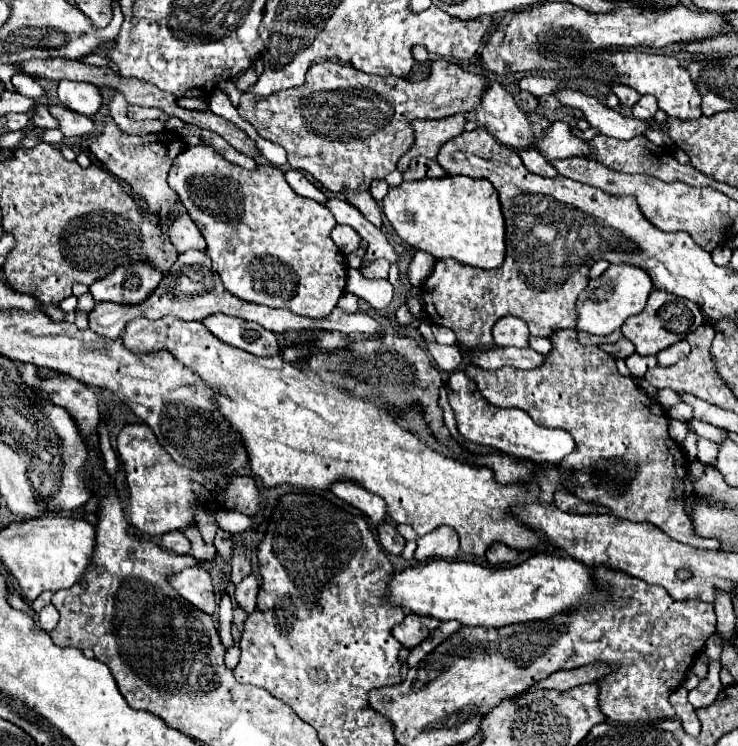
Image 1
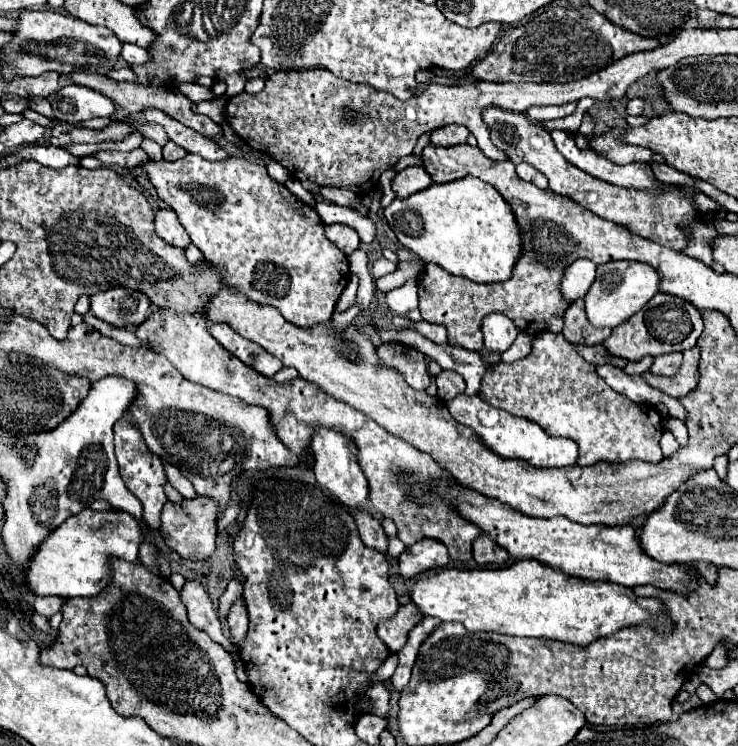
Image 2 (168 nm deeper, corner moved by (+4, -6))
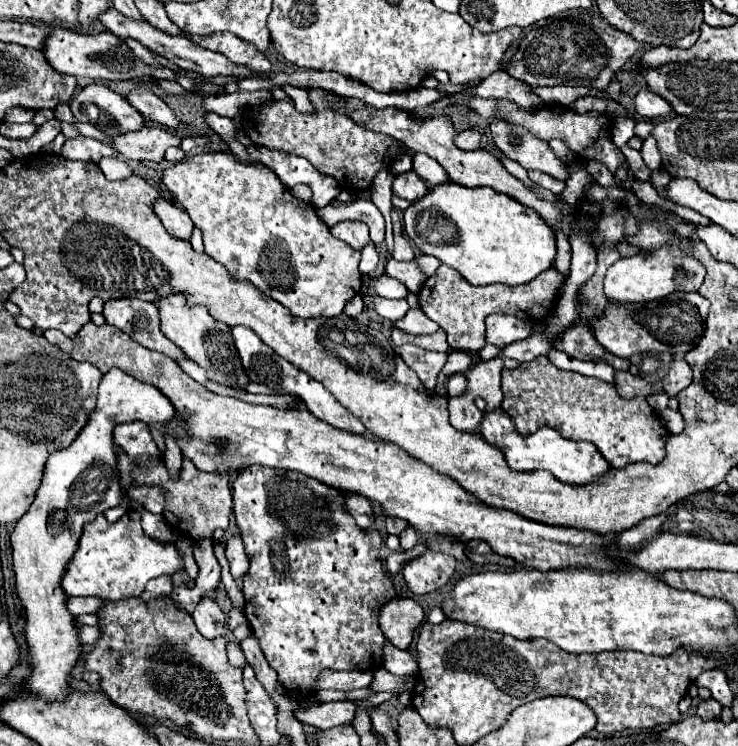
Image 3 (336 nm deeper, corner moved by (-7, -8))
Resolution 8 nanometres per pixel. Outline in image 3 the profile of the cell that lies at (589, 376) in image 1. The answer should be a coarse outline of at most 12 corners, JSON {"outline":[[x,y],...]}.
{"outline":[[503,369],[501,409],[523,437],[547,425],[613,469],[665,457],[645,397],[557,369]]}

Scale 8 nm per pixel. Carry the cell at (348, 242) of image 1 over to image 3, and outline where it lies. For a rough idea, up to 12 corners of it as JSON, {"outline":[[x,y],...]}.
{"outline":[[343,221],[329,229],[353,249],[367,245],[369,229],[361,221]]}

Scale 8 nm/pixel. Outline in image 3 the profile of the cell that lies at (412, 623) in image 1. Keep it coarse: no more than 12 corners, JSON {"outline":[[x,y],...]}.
{"outline":[[391,599],[379,611],[383,635],[407,649],[425,613],[413,599]]}

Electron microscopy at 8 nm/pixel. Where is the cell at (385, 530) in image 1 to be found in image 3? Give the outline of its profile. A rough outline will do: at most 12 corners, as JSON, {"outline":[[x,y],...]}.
{"outline":[[345,493],[345,507],[359,527],[375,523],[369,499]]}

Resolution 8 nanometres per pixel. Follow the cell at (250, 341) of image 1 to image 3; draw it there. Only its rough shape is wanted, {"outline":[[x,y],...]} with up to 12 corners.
{"outline":[[249,327],[233,339],[253,383],[303,399],[307,411],[339,431],[365,427],[305,371]]}

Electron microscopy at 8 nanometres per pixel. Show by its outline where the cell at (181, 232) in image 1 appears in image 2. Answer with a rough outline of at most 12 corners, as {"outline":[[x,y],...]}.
{"outline":[[172,209],[156,213],[156,233],[170,245],[190,243]]}

